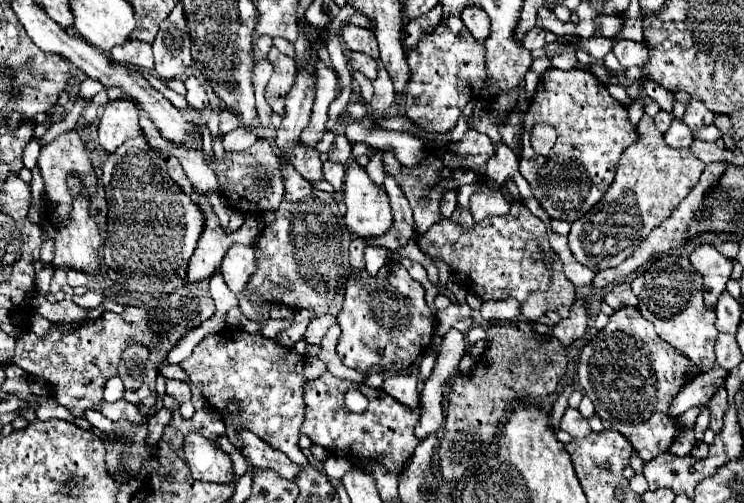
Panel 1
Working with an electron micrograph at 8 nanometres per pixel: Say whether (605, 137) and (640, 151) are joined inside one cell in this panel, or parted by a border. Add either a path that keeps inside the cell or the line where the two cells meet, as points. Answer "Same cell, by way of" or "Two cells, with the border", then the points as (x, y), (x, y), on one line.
Two cells, with the border (584, 215), (588, 214), (604, 198), (606, 191), (608, 191), (612, 184), (620, 157), (633, 142), (638, 141), (639, 133), (637, 126)

